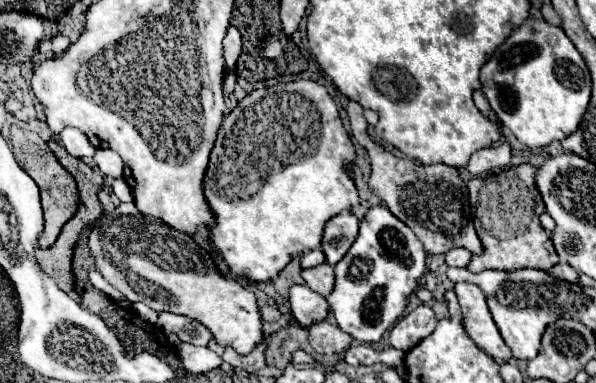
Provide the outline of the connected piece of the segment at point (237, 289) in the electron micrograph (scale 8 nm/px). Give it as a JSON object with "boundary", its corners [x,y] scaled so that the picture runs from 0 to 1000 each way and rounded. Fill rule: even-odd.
{"boundary":[[[201,533],[198,564],[174,559],[168,574],[161,574],[161,585],[148,616],[148,648],[161,684],[164,710],[195,757],[201,757],[201,768],[211,773],[218,789],[242,789],[245,799],[252,799],[262,815],[279,809],[279,815],[309,820],[315,830],[326,830],[326,836],[339,841],[369,898],[389,903],[399,924],[423,919],[423,909],[440,888],[440,836],[433,820],[426,762],[403,747],[393,726],[376,726],[362,705],[362,695],[349,674],[349,663],[342,653],[336,653],[315,611],[285,595],[282,585],[275,585],[265,569],[242,564],[225,533]]]}

